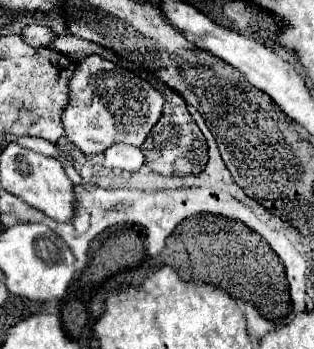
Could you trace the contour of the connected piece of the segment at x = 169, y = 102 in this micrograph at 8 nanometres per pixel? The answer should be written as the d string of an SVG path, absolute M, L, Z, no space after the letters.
M159 82L159 90L165 98L165 104L163 104L163 114L161 114L157 126L153 126L153 130L149 132L149 138L141 146L141 150L145 154L145 162L153 172L163 174L163 176L195 176L195 174L201 174L203 168L207 166L205 136L199 130L193 116L189 114L189 108L187 108L185 100L181 98L181 94L177 94L175 90L169 90L169 86L165 86L163 82Z

